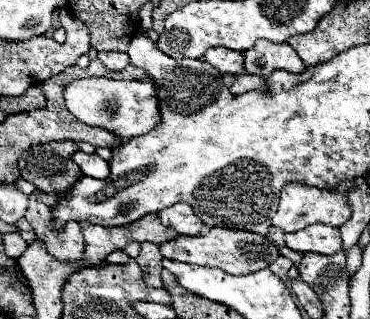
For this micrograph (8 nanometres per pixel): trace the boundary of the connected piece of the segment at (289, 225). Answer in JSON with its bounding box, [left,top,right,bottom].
[272,179,354,233]

